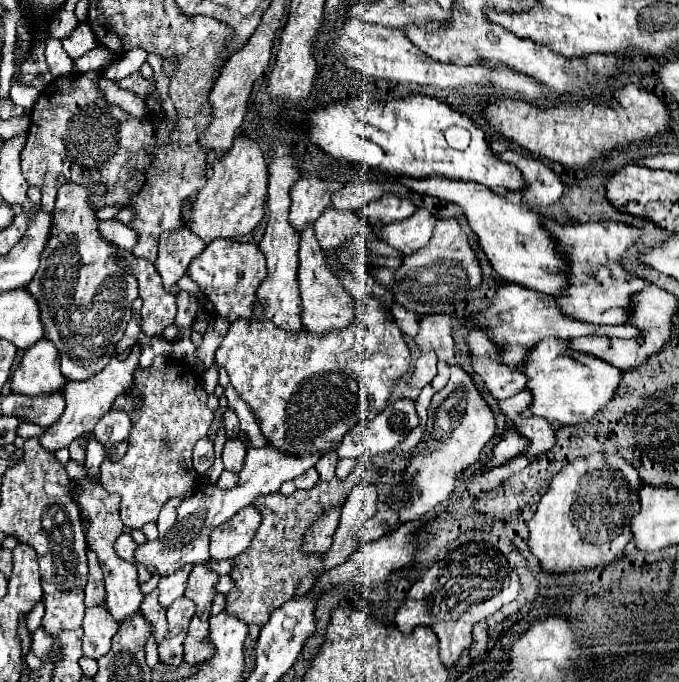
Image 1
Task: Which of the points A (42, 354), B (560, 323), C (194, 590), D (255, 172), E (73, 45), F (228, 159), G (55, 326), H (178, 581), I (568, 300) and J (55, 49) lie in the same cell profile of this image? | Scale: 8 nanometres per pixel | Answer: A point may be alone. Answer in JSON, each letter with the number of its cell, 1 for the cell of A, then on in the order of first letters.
{"A":1,"B":2,"C":3,"D":4,"E":5,"F":4,"G":6,"H":7,"I":8,"J":9}

